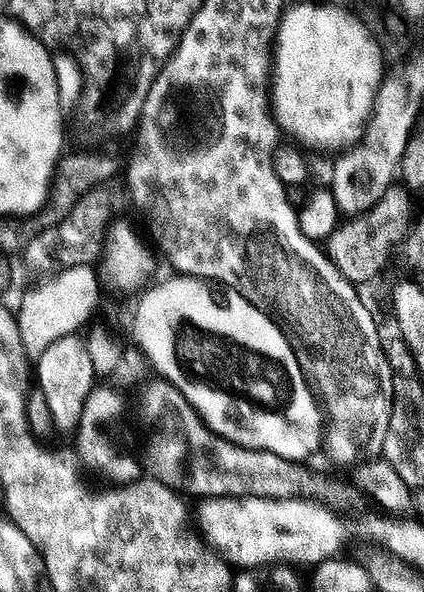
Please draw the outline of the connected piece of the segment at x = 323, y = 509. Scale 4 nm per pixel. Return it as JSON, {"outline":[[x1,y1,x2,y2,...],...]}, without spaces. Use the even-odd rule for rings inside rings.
{"outline":[[200,499,198,505,194,519,200,522,199,534,204,542,240,569,300,563,315,565,337,558,348,539,344,515,313,499]]}

